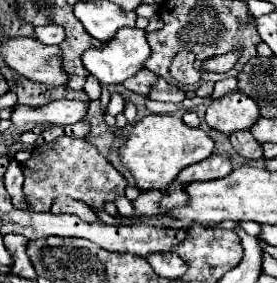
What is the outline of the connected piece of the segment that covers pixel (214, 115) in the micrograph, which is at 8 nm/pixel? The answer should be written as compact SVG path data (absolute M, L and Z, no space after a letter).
M239 91L211 101L205 113L207 125L225 135L249 129L257 119L259 119L257 103L247 95L241 95Z

